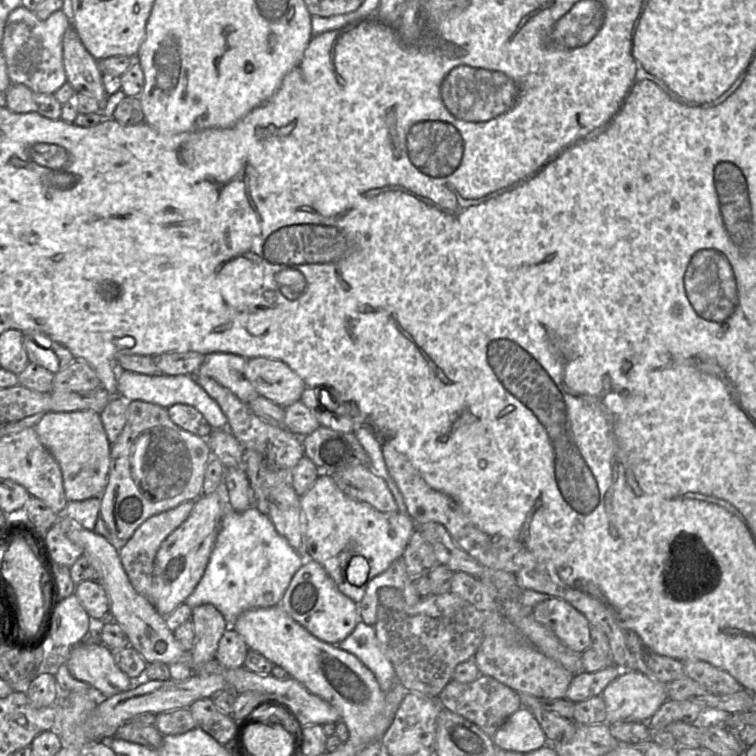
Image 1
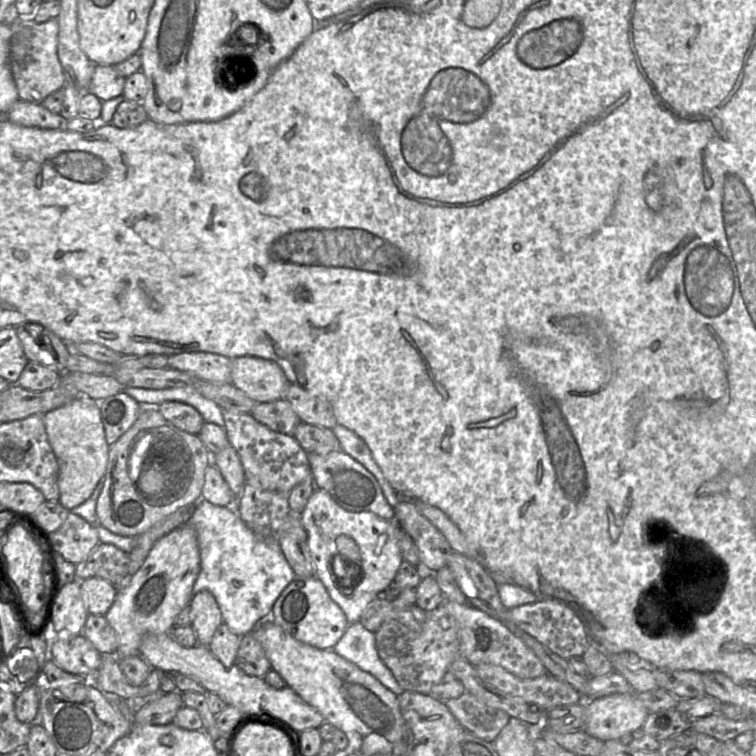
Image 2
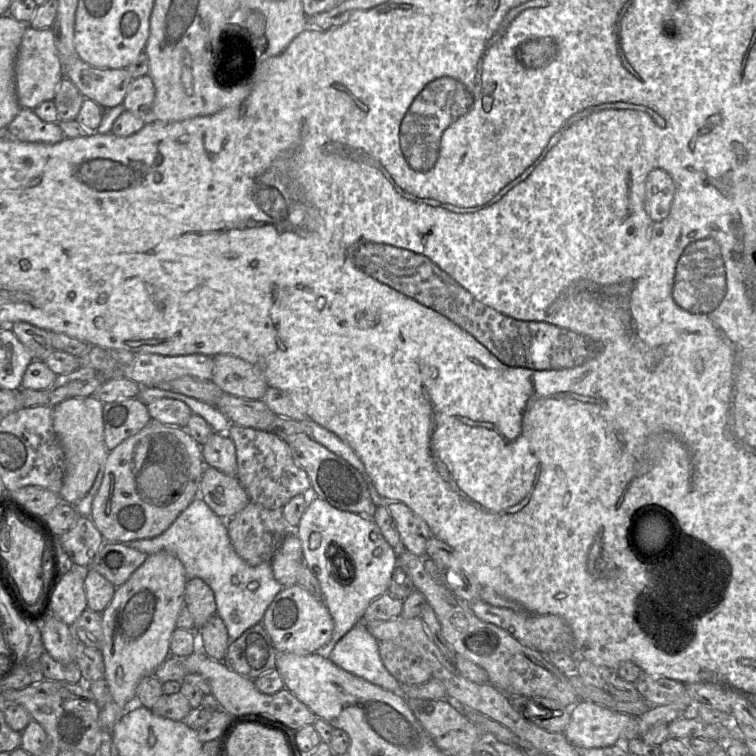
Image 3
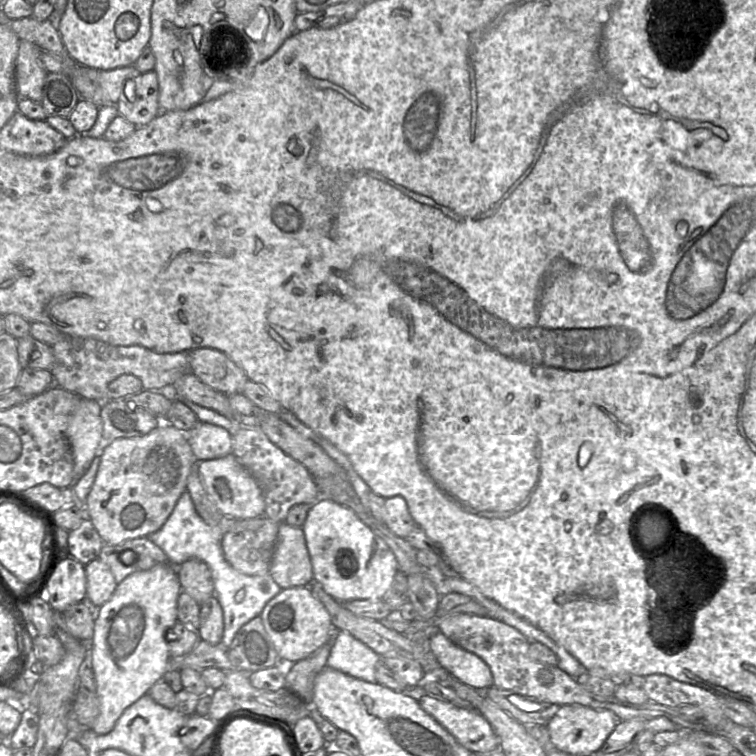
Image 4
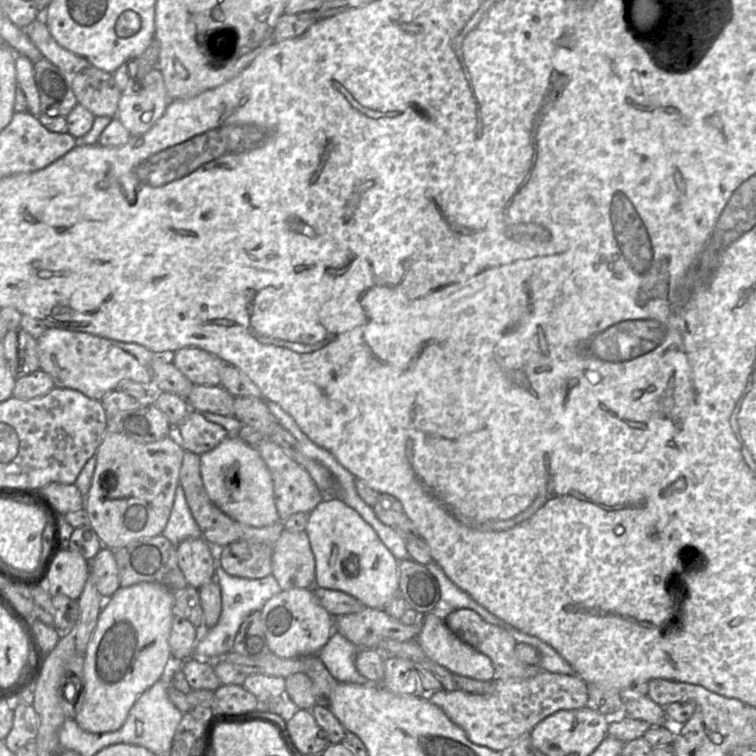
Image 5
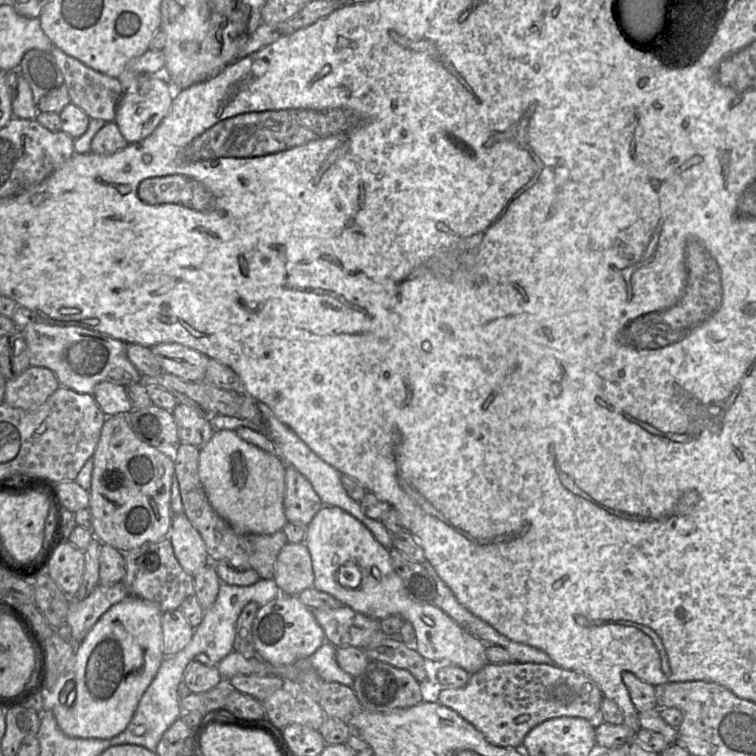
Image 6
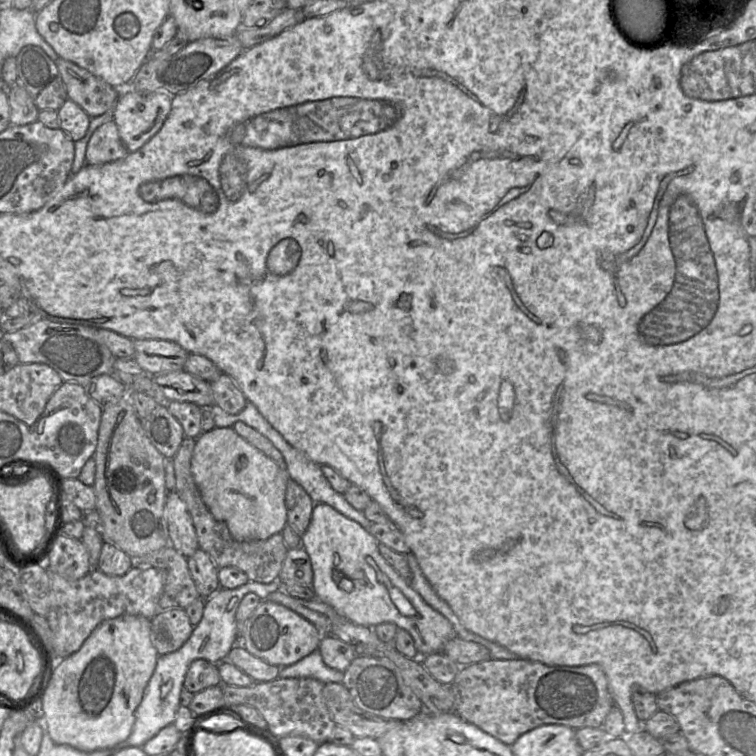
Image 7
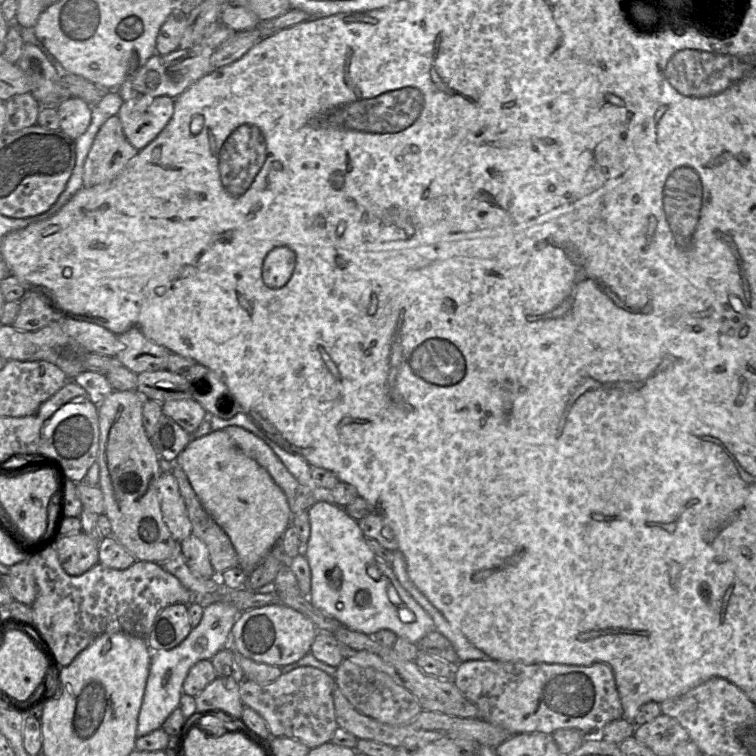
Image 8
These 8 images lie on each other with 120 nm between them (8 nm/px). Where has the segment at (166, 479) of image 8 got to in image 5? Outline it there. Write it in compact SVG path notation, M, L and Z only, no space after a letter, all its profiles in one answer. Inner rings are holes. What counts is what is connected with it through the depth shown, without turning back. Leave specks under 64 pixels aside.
M189 538L176 546L178 566L188 586L199 589L215 579L212 546L204 539Z

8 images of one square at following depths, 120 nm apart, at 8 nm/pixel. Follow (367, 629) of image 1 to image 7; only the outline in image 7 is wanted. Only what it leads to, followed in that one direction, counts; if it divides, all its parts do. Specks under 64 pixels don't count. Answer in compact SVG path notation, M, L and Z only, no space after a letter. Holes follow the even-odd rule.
M318 649L295 664L279 668L279 678L313 678L325 684L342 683L344 678L344 672L325 664Z

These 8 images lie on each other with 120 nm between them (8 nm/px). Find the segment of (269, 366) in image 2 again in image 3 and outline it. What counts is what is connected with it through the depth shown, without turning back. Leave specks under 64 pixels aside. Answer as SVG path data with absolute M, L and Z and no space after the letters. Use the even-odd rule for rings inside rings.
M219 354L213 357L211 381L224 394L250 400L261 400L268 389L267 382L248 362L233 355Z

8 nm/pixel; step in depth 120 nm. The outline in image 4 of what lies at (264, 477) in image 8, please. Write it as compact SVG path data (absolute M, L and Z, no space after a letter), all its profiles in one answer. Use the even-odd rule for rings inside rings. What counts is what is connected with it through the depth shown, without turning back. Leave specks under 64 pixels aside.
M232 452L224 457L198 461L197 470L208 497L224 515L238 519L264 516L265 502L261 490Z

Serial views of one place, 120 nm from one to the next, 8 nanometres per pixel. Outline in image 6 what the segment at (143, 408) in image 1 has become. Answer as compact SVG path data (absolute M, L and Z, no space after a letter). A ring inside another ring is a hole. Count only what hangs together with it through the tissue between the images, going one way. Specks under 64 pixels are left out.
M127 415L105 419L93 454L93 471L89 490L89 510L92 532L104 544L125 553L147 542L168 537L172 511L170 506L171 481L174 475L173 450L161 450L140 440L131 429Z

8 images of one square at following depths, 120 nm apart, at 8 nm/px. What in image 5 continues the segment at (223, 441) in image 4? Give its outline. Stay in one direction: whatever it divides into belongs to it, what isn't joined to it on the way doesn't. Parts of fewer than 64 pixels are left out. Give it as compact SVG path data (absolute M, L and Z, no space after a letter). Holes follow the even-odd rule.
M190 410L186 418L173 428L182 447L198 455L212 450L228 435L226 429L207 420L197 410Z

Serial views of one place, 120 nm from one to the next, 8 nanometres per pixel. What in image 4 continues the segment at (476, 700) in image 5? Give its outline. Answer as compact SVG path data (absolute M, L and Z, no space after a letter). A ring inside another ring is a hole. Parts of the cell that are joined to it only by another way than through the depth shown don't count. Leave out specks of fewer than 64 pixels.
M429 694L423 695L419 704L471 752L481 754L499 748L499 739L490 723L475 709L459 708Z

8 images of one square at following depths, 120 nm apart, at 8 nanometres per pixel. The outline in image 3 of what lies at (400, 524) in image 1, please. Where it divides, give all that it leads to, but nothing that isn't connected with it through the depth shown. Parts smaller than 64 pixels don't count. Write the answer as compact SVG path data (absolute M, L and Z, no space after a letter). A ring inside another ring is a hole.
M317 496L309 499L310 504L294 531L302 543L304 562L317 578L323 600L334 621L330 641L317 651L323 657L329 658L337 642L357 623L363 622L364 613L371 602L388 592L393 572L397 567L398 556L373 518L337 509Z

